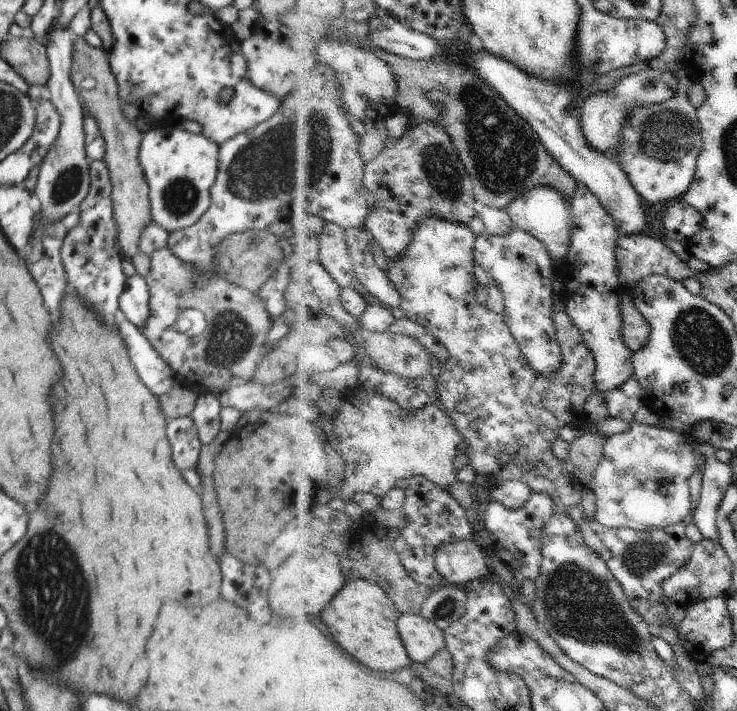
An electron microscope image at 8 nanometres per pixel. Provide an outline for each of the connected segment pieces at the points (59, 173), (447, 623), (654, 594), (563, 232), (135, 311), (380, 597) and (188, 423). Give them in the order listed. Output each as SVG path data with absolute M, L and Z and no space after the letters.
M56 26L50 28L50 38L45 44L50 60L50 78L46 86L47 97L62 116L60 132L44 156L33 195L36 207L32 236L36 230L48 228L60 222L64 216L78 209L78 204L86 198L90 188L89 166L86 162L86 144L84 134L84 106L70 80L74 34L70 28Z
M445 583L434 591L421 614L447 631L466 616L468 597L469 593L464 587Z
M698 470L696 476L692 478L692 492L694 496L694 512L688 515L687 519L676 521L674 525L664 529L653 529L650 532L640 532L634 528L608 528L596 518L589 518L581 514L579 507L568 508L572 518L579 523L586 544L607 560L608 566L615 573L620 584L630 598L634 608L644 616L652 628L661 626L667 617L670 620L666 608L663 607L664 582L674 574L678 574L682 568L686 568L696 552L697 544L692 542L686 534L686 528L695 522L696 509L700 506L702 491L704 490L703 480L705 471Z
M539 186L533 188L530 192L526 192L507 211L518 227L534 234L550 248L550 252L552 252L552 256L554 256L554 260L559 267L563 265L563 261L566 262L566 258L570 254L575 220L572 201L564 196L564 192L560 192L552 186Z
M136 273L124 282L124 290L119 296L120 314L128 319L137 329L142 330L148 318L148 284L146 279Z
M349 580L346 588L321 614L320 621L336 636L337 642L367 668L395 673L414 664L399 629L402 615L396 601L379 584L370 580Z
M191 416L170 419L167 424L166 434L172 446L174 464L184 470L197 470L203 444Z

